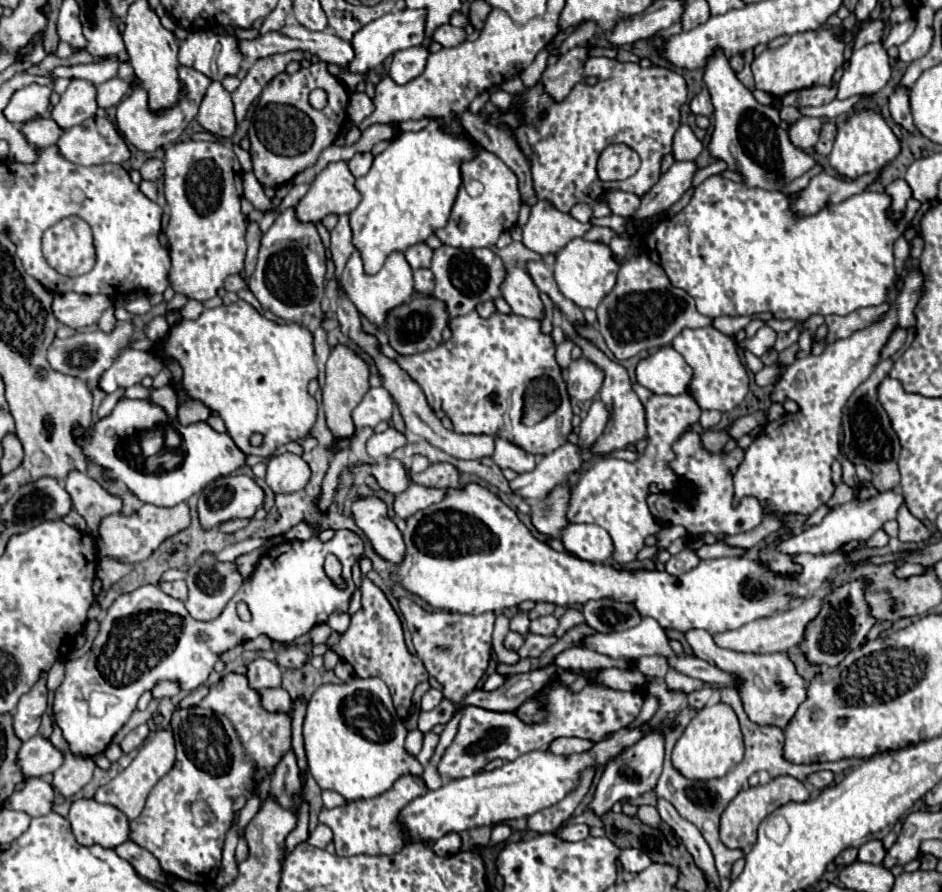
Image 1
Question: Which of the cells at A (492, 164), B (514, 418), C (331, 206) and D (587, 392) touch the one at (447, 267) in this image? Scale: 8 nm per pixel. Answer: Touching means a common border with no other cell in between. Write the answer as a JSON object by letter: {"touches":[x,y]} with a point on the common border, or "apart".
{"A":{"touches":[468,249]},"B":{"touches":[463,314]},"C":"apart","D":"apart"}

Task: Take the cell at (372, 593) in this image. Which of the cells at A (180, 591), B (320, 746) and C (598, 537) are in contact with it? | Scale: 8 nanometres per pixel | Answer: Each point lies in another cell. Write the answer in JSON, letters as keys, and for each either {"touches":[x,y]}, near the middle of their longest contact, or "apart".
{"A":"apart","B":{"touches":[388,690]},"C":"apart"}

